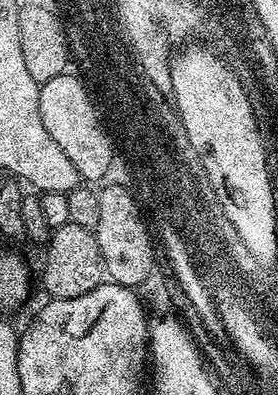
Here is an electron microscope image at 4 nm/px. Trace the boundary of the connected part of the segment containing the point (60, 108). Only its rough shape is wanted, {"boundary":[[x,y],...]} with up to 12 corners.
{"boundary":[[82,80],[40,85],[40,114],[81,179],[100,183],[110,160]]}

